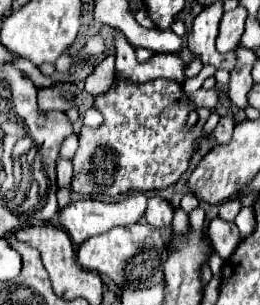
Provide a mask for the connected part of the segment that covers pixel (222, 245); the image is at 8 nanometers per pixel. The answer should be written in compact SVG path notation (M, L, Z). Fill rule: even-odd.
M219 217L209 223L209 237L211 237L215 253L219 257L223 257L223 259L227 259L237 249L239 241L241 241L237 225L227 223L227 221L219 219Z

